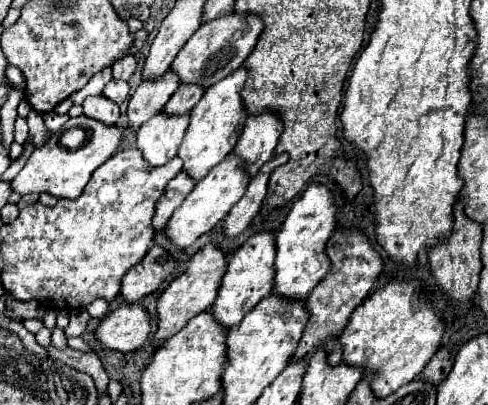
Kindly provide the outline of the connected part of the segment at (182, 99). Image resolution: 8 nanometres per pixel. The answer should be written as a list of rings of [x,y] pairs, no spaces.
[[[180,83],[176,93],[166,103],[166,113],[188,113],[200,101],[204,89],[198,83]]]

